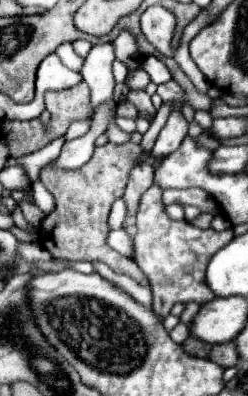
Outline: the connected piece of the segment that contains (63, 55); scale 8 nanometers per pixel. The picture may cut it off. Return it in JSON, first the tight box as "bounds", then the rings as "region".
{"bounds":[56,44,82,70],"region":[[[62,44],[62,46],[58,46],[56,54],[58,54],[58,58],[60,58],[68,68],[72,68],[72,70],[78,70],[80,64],[82,64],[82,58],[76,56],[76,52],[72,50],[70,44]]]}

